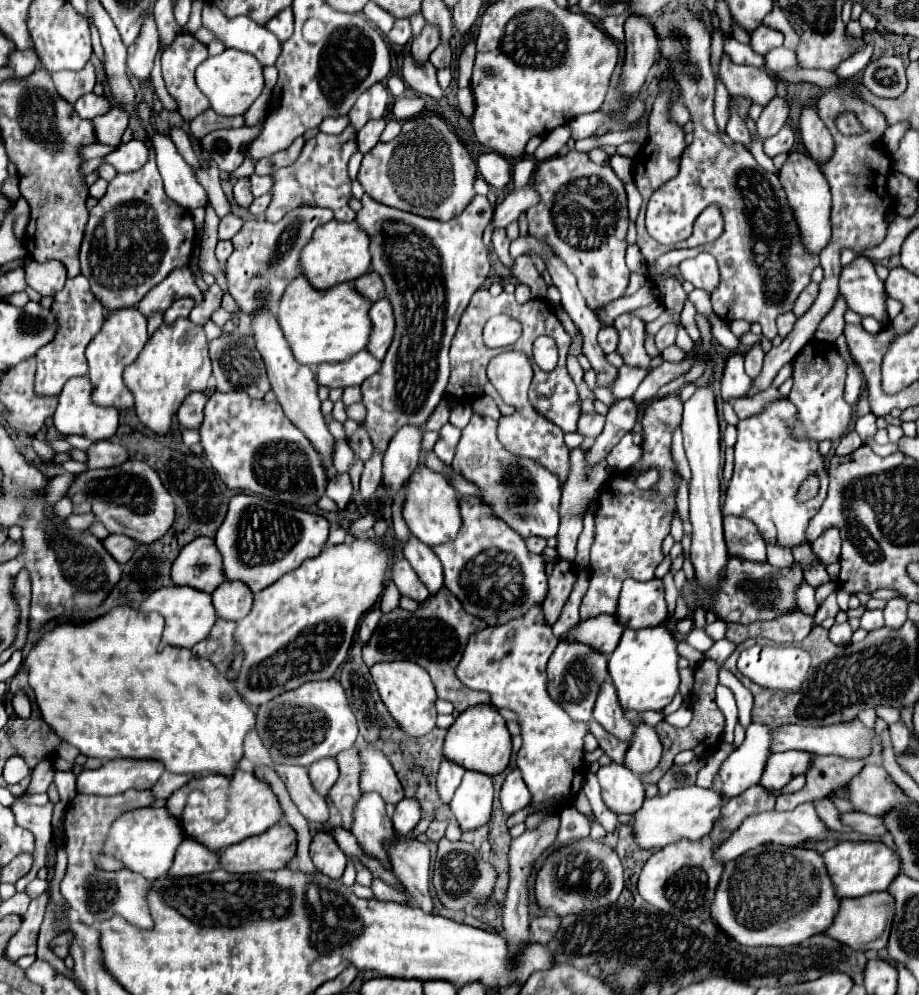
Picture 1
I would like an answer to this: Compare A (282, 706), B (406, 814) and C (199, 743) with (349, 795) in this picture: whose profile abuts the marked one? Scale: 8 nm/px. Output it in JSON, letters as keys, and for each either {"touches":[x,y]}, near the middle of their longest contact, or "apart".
{"A":{"touches":[345,750]},"B":"apart","C":"apart"}

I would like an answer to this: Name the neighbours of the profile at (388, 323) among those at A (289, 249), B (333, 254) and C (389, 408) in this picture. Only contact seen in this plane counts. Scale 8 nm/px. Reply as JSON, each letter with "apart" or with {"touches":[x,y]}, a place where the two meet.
{"A":"apart","B":"apart","C":{"touches":[393,330]}}

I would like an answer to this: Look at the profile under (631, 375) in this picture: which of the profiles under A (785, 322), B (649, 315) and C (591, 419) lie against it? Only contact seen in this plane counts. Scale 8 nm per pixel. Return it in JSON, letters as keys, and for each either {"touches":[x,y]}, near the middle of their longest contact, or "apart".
{"A":"apart","B":"apart","C":"apart"}

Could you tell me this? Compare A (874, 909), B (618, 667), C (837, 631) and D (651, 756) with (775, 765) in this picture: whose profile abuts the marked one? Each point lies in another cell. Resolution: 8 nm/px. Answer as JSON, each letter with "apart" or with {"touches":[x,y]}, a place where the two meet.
{"A":"apart","B":"apart","C":"apart","D":"apart"}

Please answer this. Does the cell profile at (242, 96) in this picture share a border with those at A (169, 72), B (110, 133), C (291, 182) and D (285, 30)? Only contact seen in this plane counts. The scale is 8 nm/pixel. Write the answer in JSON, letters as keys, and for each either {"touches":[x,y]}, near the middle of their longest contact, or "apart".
{"A":{"touches":[198,85]},"B":"apart","C":"apart","D":"apart"}

